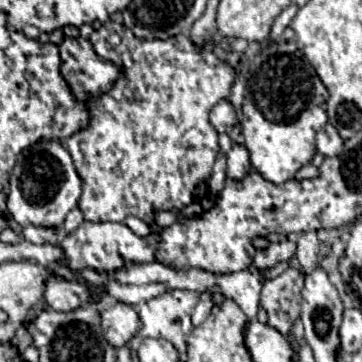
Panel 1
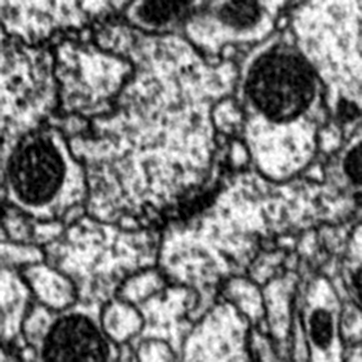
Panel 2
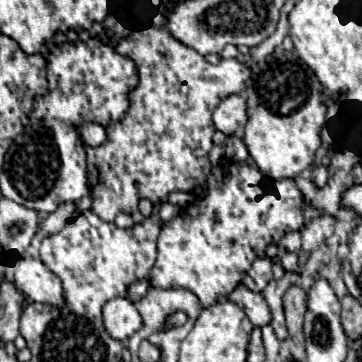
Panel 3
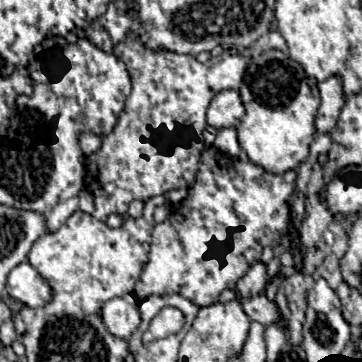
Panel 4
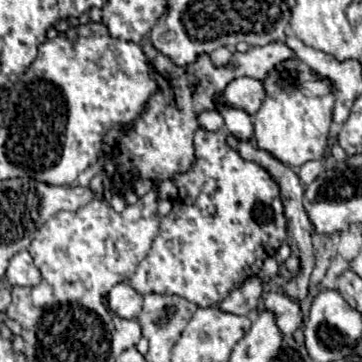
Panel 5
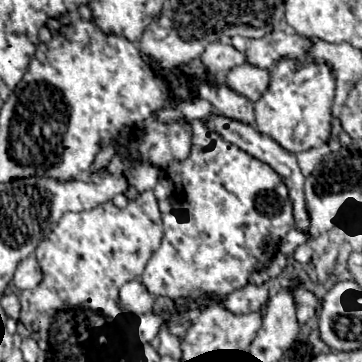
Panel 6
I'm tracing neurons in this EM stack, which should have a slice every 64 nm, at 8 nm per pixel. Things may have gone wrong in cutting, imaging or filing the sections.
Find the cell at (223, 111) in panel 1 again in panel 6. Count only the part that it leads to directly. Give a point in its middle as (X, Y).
(252, 82)

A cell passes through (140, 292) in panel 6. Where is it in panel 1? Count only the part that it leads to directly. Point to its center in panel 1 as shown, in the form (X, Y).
(120, 324)

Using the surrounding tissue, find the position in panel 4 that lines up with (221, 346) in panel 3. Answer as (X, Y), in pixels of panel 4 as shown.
(221, 344)

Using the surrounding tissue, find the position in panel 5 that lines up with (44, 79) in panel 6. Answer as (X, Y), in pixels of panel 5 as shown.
(46, 75)

